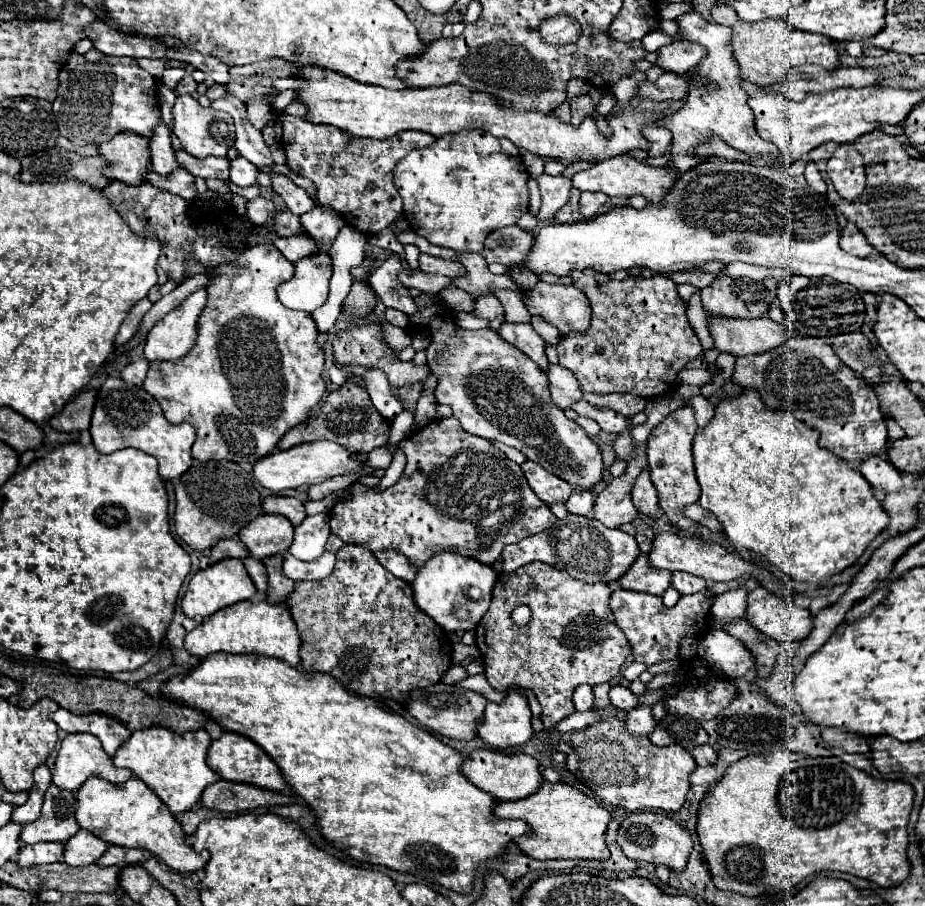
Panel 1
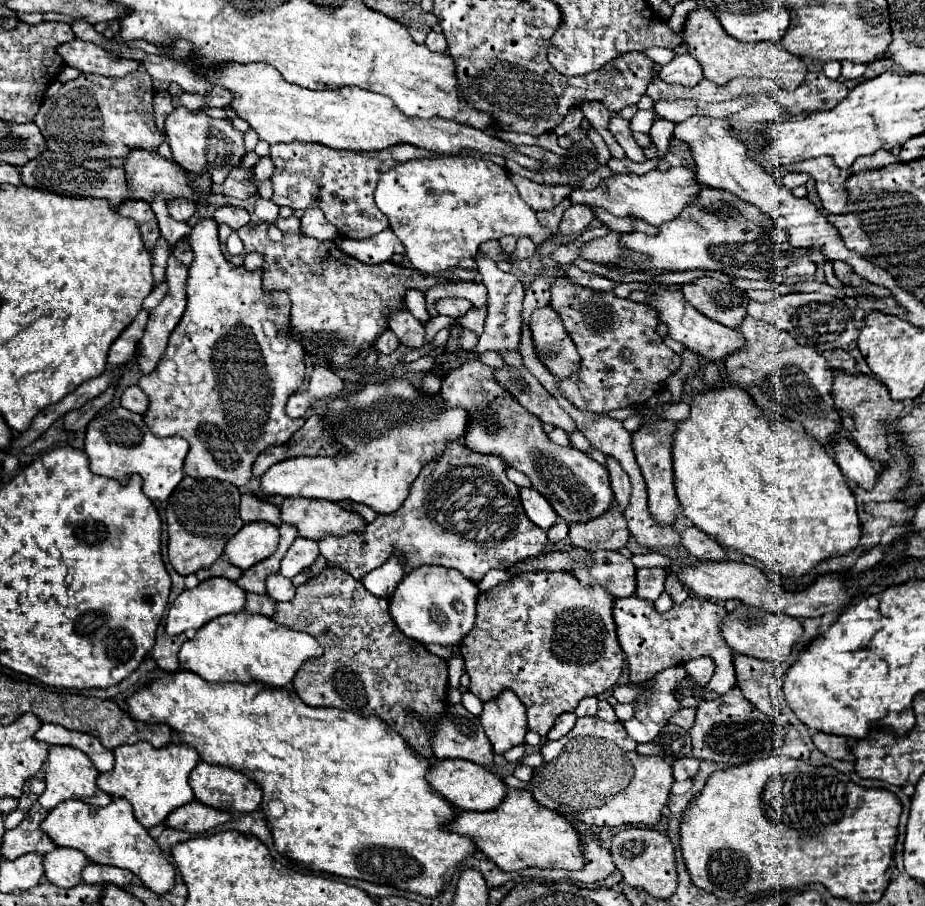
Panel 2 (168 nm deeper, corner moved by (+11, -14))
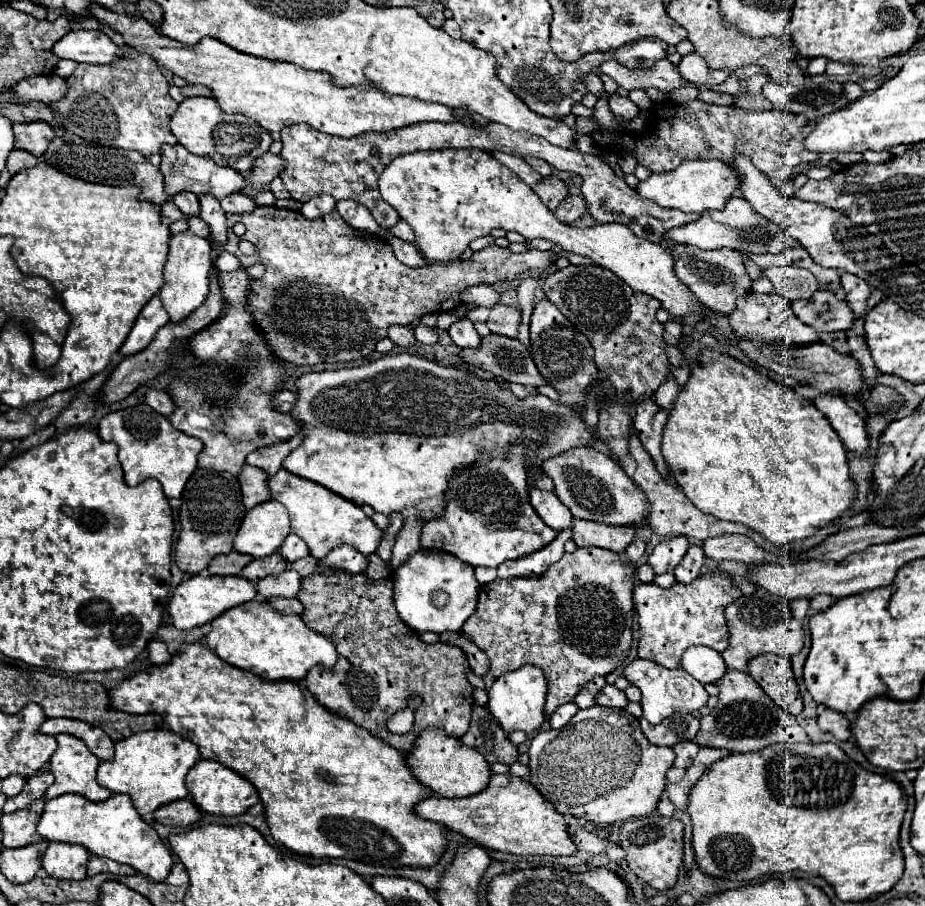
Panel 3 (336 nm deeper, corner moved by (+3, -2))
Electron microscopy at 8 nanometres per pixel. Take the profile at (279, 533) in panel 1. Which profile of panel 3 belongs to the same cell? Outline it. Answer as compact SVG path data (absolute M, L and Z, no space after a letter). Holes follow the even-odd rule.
M267 500L251 508L235 536L235 550L253 558L265 558L279 550L281 540L289 534L287 508L277 500Z

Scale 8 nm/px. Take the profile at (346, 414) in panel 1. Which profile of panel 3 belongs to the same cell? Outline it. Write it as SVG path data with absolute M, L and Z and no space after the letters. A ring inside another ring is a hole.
M297 434L297 436L291 438L289 442L273 444L273 446L267 446L267 448L261 448L261 450L251 452L251 454L247 456L247 464L257 466L257 468L261 468L263 472L267 472L267 474L271 476L271 474L275 474L275 472L281 468L285 456L287 456L293 448L297 448L299 444L301 444L301 434Z

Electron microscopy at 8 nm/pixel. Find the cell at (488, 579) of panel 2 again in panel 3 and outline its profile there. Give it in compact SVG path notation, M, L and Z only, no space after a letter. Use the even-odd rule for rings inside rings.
M567 528L565 532L557 534L557 540L549 544L549 548L543 548L541 552L533 554L531 558L525 560L511 560L509 564L501 564L497 568L499 578L519 578L519 576L541 576L549 570L551 564L555 564L563 556L563 544L571 538L571 530Z

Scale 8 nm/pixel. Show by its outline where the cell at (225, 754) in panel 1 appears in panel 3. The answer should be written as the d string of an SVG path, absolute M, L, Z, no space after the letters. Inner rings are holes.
M197 760L195 766L189 770L187 778L185 778L185 786L189 790L189 796L193 800L193 804L205 812L205 814L213 814L213 816L239 816L243 812L247 812L249 806L259 802L259 796L253 788L253 784L249 784L245 778L241 778L239 774L235 774L229 768L223 768L221 764L215 762L207 762L207 760Z

